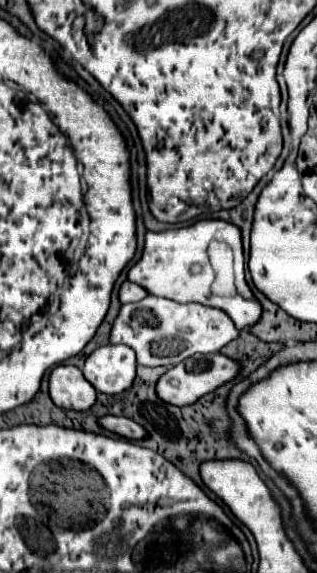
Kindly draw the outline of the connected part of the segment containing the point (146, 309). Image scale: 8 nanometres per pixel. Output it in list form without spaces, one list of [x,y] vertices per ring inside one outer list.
[[[147,296],[141,302],[121,306],[113,322],[109,342],[133,348],[137,354],[137,364],[141,366],[175,366],[193,354],[219,352],[237,336],[239,330],[223,310]]]

